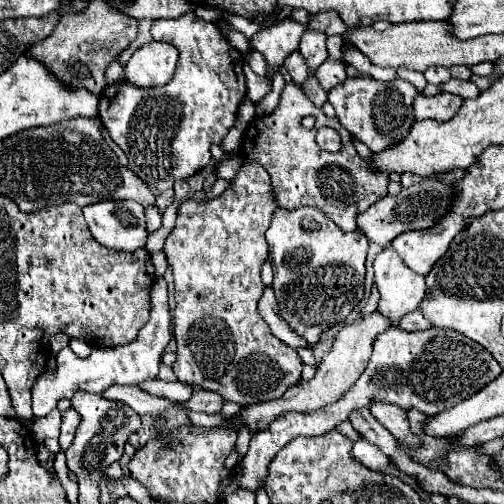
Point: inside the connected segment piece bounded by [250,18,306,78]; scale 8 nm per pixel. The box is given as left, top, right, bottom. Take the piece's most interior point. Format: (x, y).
(275, 43)

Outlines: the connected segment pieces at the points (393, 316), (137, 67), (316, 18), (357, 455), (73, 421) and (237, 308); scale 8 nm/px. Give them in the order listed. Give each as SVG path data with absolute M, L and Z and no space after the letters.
M386 246L374 260L374 282L376 288L380 292L380 300L376 306L376 312L380 312L382 316L388 318L390 326L398 326L400 318L412 310L416 310L420 306L420 302L426 296L426 284L424 284L424 276L412 272L402 258L396 254L396 250L392 246Z
M148 42L138 48L124 66L126 80L138 88L164 86L178 62L178 50L166 42Z
M320 12L308 18L308 30L324 32L326 36L342 36L346 32L346 24L342 24L336 12Z
M358 440L352 444L350 456L360 464L364 464L366 468L384 468L390 464L390 458L380 448L374 448L374 444L368 444L366 448L364 440Z
M70 408L70 410L66 410L66 412L62 414L62 426L60 426L60 436L58 440L64 450L72 443L78 424L80 424L80 418L78 418L78 412L76 412L76 410Z
M244 162L240 166L238 174L230 180L228 190L222 196L218 196L218 198L214 198L210 202L200 202L200 200L194 200L194 198L182 202L180 208L178 208L176 226L172 228L172 232L168 234L166 244L164 244L164 252L168 256L168 262L174 268L174 284L176 284L176 294L174 294L174 300L176 300L176 308L174 308L174 336L176 336L178 352L176 352L176 362L174 362L174 374L178 378L178 382L182 382L182 384L190 384L190 386L198 386L198 388L204 388L204 390L210 390L210 392L218 392L218 394L222 394L222 398L226 402L234 402L238 406L250 406L250 404L274 400L274 398L282 396L286 392L286 388L298 384L300 382L300 372L302 372L302 360L300 360L296 350L292 350L290 346L280 342L270 332L268 324L262 320L262 316L258 314L258 308L256 308L258 306L258 298L262 296L262 290L264 290L264 284L260 280L260 266L268 258L268 244L266 244L264 232L268 230L272 214L278 208L278 204L274 204L274 192L270 190L270 174L260 164Z

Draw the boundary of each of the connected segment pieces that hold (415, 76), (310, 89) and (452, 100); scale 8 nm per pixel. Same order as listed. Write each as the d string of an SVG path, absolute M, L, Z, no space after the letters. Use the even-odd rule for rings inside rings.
M398 70L398 76L400 78L404 78L404 80L408 80L410 84L414 84L414 88L418 88L418 92L422 92L424 90L424 84L426 84L426 80L424 80L424 74L420 74L420 72L414 72L414 70Z
M310 74L310 78L308 78L308 82L302 86L302 90L304 90L304 94L314 102L314 106L318 106L318 108L322 108L324 104L326 104L326 90L322 90L322 86L318 84L318 80L314 78L314 74Z
M438 94L438 96L432 96L432 98L426 98L426 96L418 96L414 98L414 120L450 120L458 108L462 106L462 98L460 96L454 96L454 94Z

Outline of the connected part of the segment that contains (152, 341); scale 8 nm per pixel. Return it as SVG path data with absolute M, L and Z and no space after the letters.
M156 278L154 286L152 286L150 320L146 326L140 328L136 340L132 340L126 346L116 346L116 348L92 348L92 354L88 358L78 358L70 348L62 348L56 354L56 362L58 362L56 372L52 374L50 370L46 370L34 382L34 388L32 388L34 414L36 416L50 414L56 408L58 400L72 398L74 392L78 392L78 390L100 394L102 390L106 390L112 384L130 386L130 384L140 384L144 380L156 378L160 356L162 356L164 348L168 346L170 338L172 338L172 316L170 316L170 308L168 308L168 290L166 290L164 278Z

